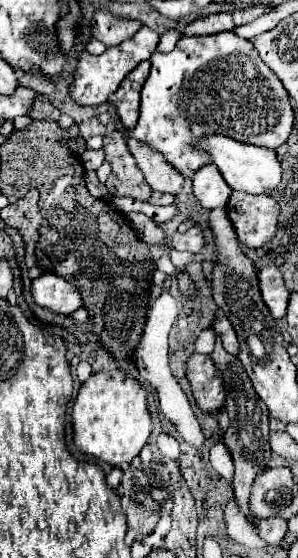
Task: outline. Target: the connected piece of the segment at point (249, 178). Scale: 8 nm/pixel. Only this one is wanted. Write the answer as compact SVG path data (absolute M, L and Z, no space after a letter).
M208 135L208 137L196 139L194 149L202 149L212 157L212 163L218 167L224 181L234 191L244 191L244 193L252 193L252 195L270 193L270 189L274 189L282 177L282 167L276 157L276 151L270 151L264 147L238 143L238 141L224 137L224 135Z

